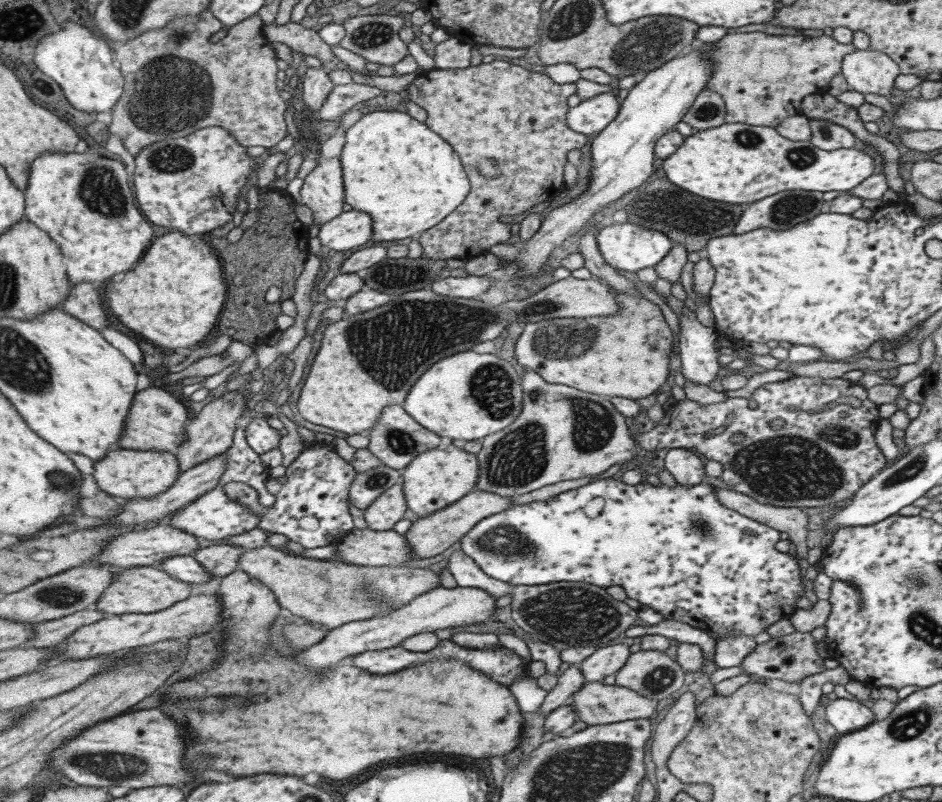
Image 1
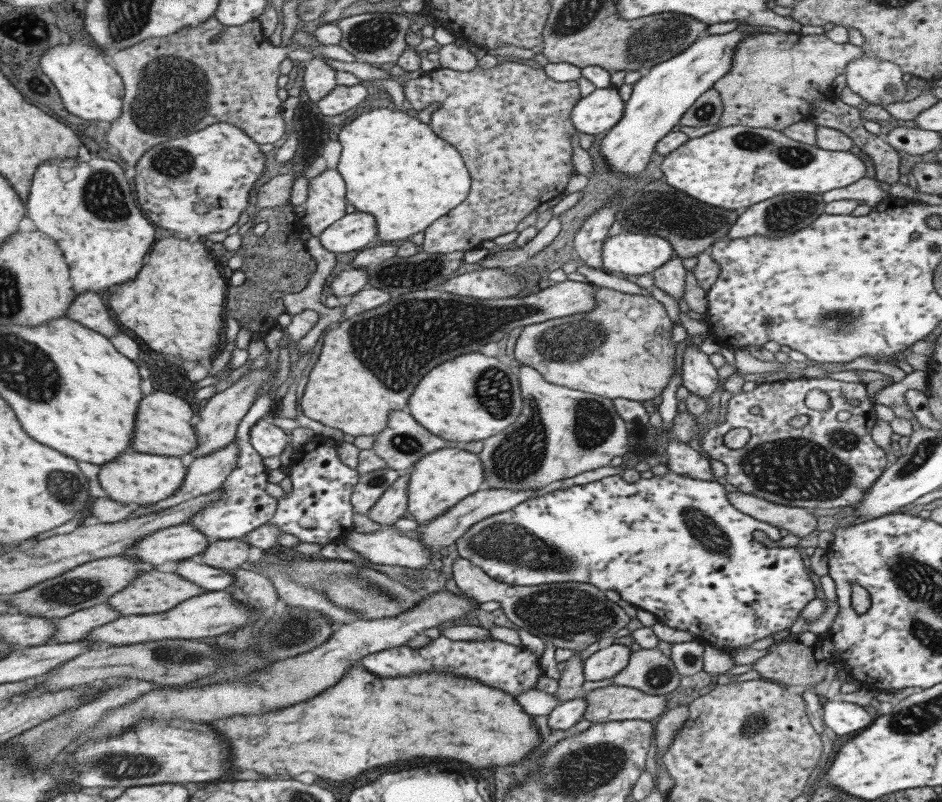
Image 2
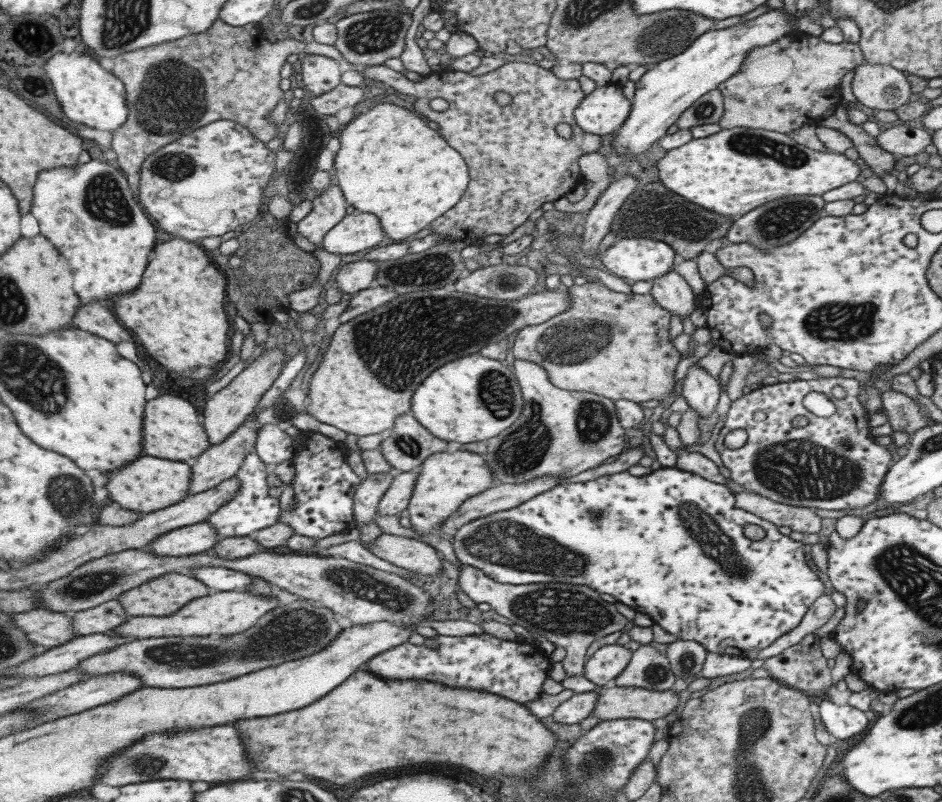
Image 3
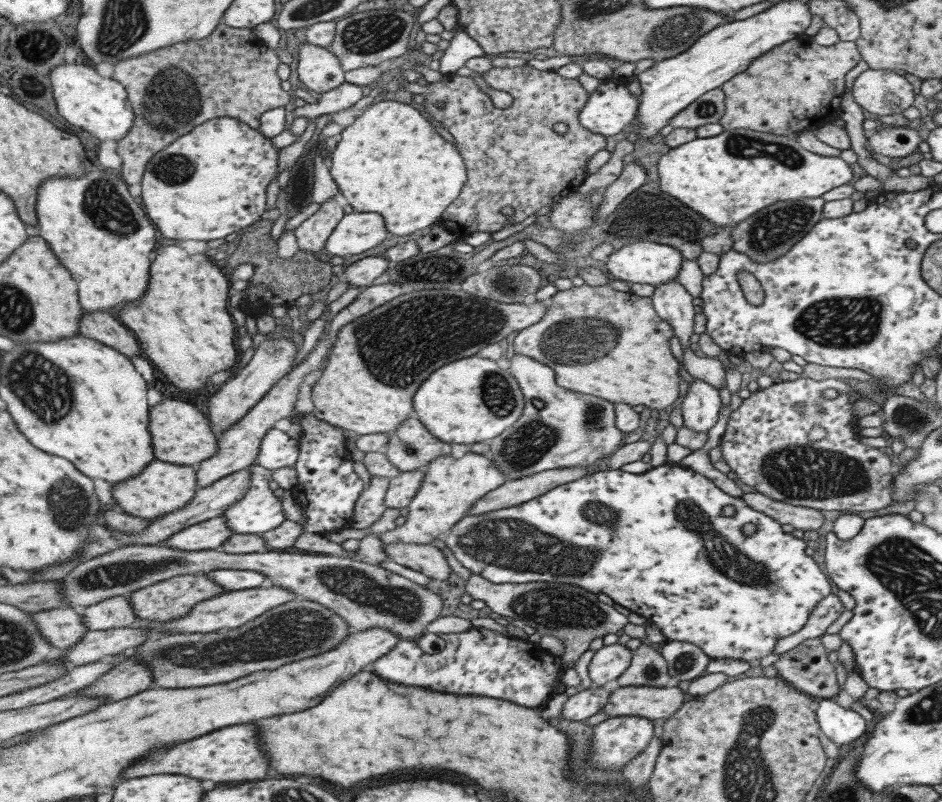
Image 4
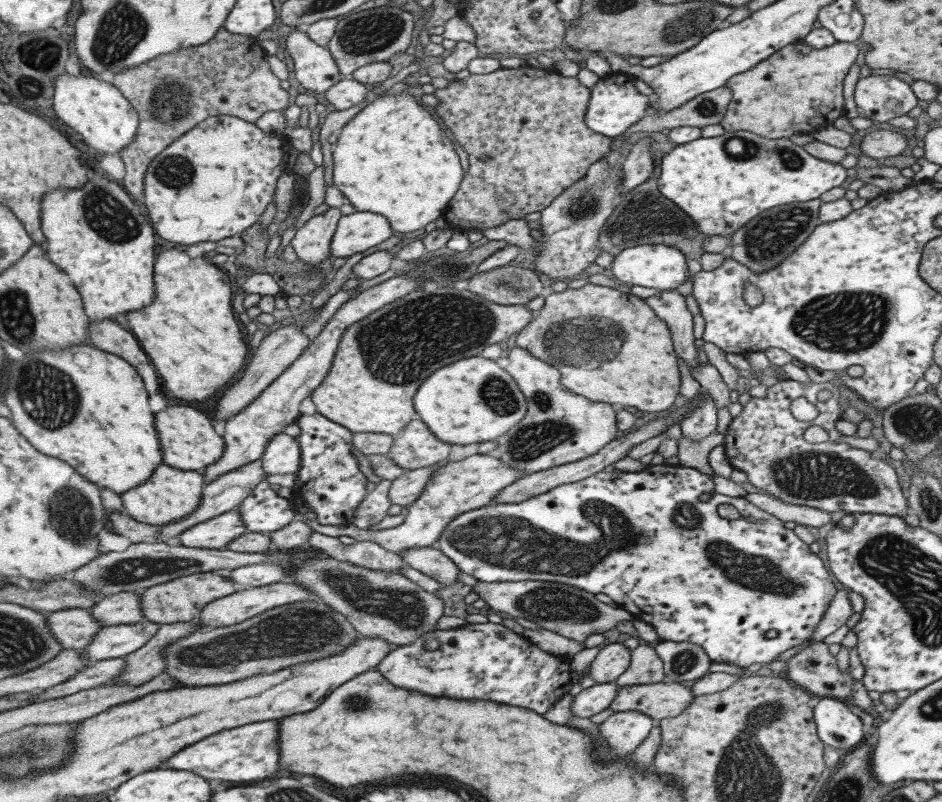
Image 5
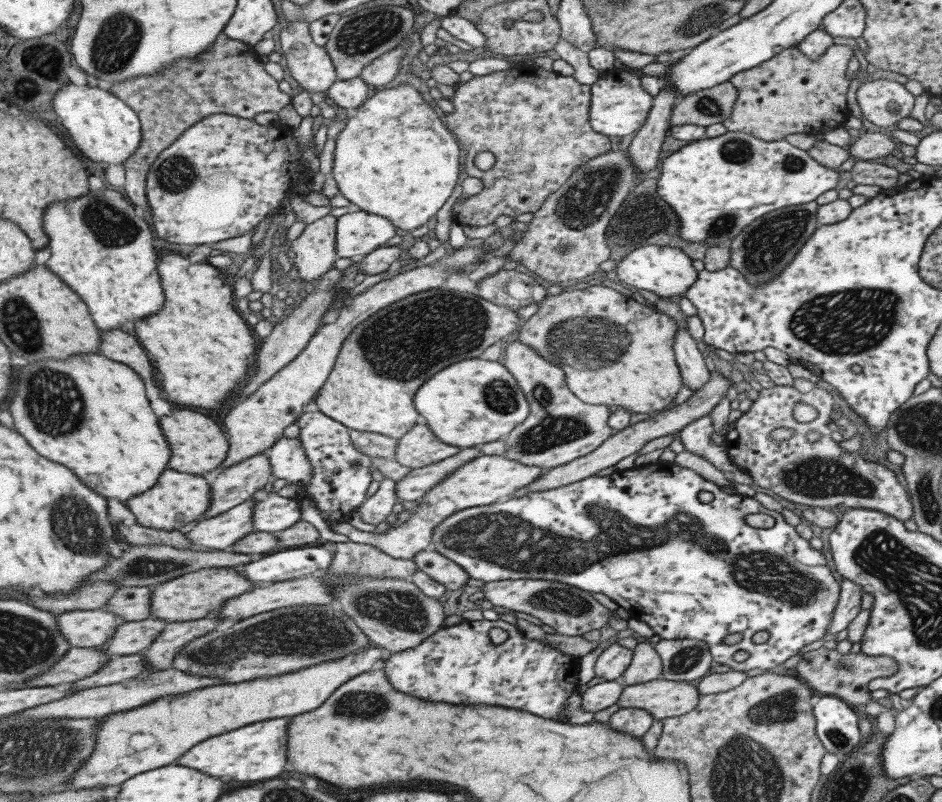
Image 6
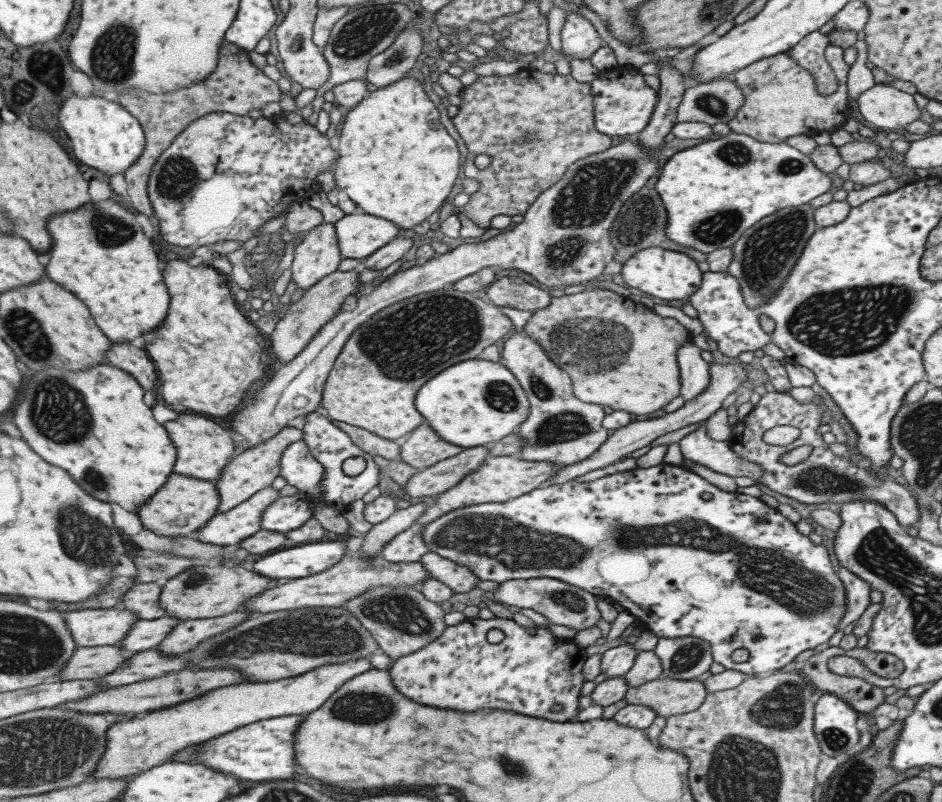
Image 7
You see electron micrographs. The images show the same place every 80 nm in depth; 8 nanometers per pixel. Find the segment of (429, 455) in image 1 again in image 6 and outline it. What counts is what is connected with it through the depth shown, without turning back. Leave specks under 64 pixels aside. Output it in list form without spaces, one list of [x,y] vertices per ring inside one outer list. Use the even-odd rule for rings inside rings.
[[[480,454],[477,458],[460,464],[460,467],[456,468],[447,478],[442,478],[439,484],[431,487],[431,490],[419,499],[418,505],[411,510],[414,513],[409,520],[387,532],[365,532],[355,529],[346,522],[337,522],[336,525],[331,525],[329,528],[337,534],[347,536],[351,542],[374,546],[391,558],[412,560],[414,554],[430,548],[430,536],[433,527],[438,522],[450,514],[455,514],[458,510],[473,506],[487,506],[511,499],[515,490],[524,488],[544,471],[546,468],[527,466],[501,455]]]

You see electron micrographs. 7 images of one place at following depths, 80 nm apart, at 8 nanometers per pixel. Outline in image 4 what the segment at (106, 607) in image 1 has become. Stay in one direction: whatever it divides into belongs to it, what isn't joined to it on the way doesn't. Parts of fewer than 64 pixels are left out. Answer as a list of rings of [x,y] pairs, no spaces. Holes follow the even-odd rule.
[[[203,574],[174,576],[145,588],[134,590],[127,595],[137,620],[146,619],[156,620],[157,622],[169,622],[170,620],[186,616],[198,602],[213,598],[222,592],[221,586],[215,584],[207,575]]]

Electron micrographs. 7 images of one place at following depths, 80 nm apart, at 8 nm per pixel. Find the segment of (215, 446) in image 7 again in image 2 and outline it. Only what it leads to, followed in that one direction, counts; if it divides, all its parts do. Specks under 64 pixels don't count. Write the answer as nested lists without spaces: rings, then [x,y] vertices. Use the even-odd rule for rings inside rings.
[[[161,390],[146,394],[138,406],[137,426],[134,426],[133,441],[130,450],[143,454],[161,456],[185,456],[197,446],[197,437],[193,422],[195,416],[189,404],[173,393]]]

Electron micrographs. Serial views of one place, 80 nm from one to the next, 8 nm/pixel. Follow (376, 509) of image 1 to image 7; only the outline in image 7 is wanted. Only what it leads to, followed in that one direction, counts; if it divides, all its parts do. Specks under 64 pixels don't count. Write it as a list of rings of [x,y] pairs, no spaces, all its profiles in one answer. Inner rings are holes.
[[[486,445],[461,448],[456,455],[413,473],[406,480],[403,489],[411,498],[435,497],[435,494],[441,494],[455,486],[458,480],[473,472],[486,459],[487,454]]]

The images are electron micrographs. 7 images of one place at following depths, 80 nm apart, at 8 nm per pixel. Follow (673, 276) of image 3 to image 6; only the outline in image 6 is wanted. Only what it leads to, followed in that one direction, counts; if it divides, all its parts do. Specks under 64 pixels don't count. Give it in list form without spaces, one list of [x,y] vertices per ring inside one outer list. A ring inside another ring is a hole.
[[[637,293],[630,297],[638,304],[647,305],[658,313],[666,314],[676,322],[676,333],[673,341],[673,352],[675,352],[675,362],[679,368],[682,384],[686,384],[693,392],[701,388],[709,380],[710,372],[707,370],[703,358],[697,346],[697,340],[687,333],[685,318],[679,310],[679,304],[667,302],[671,298],[658,298],[653,305],[646,304],[646,301]]]

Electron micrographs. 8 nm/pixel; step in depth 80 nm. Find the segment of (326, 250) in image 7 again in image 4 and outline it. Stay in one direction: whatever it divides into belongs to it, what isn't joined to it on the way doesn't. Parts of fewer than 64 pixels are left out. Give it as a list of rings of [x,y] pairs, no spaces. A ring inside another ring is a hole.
[[[333,198],[321,203],[317,211],[294,230],[297,249],[310,255],[323,251],[325,240],[343,217],[343,209]]]

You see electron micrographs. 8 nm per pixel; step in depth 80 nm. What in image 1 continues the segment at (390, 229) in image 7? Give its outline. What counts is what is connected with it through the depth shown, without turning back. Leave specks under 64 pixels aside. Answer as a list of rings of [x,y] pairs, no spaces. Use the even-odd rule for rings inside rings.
[[[343,211],[339,217],[321,224],[316,238],[321,247],[343,253],[371,240],[371,218],[365,212]]]

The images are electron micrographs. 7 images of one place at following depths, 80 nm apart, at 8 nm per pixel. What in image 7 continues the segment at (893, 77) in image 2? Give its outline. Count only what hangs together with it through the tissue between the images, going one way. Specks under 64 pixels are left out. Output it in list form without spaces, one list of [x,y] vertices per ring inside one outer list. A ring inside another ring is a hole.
[[[884,83],[875,84],[860,93],[856,102],[864,120],[884,130],[901,132],[909,122],[919,117],[912,94]]]

